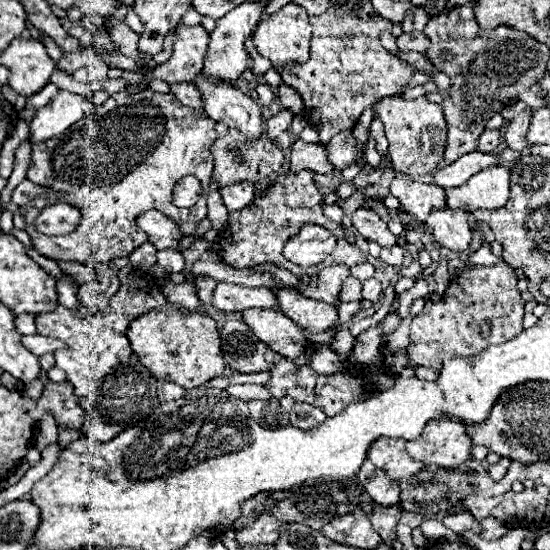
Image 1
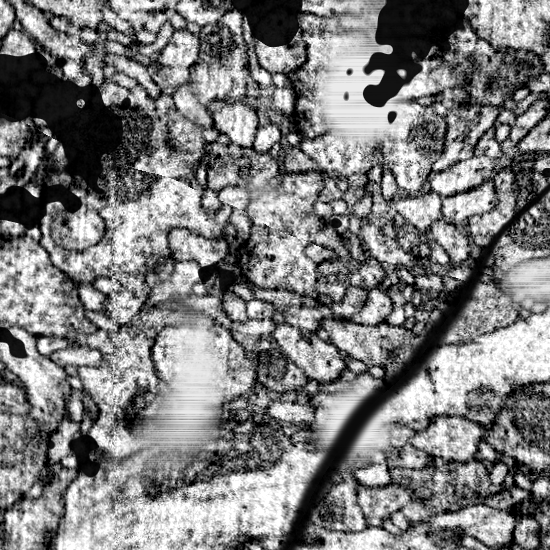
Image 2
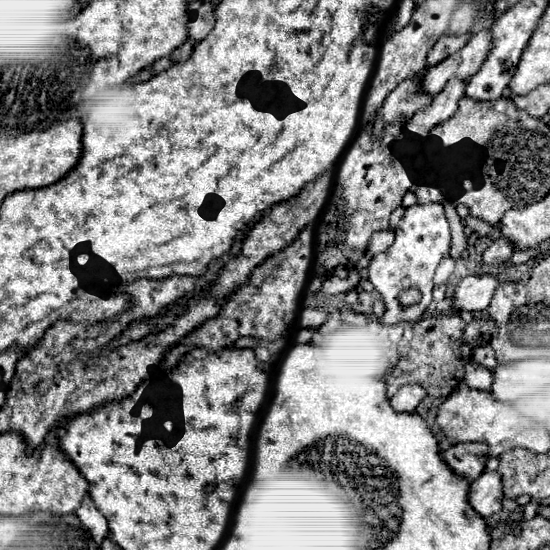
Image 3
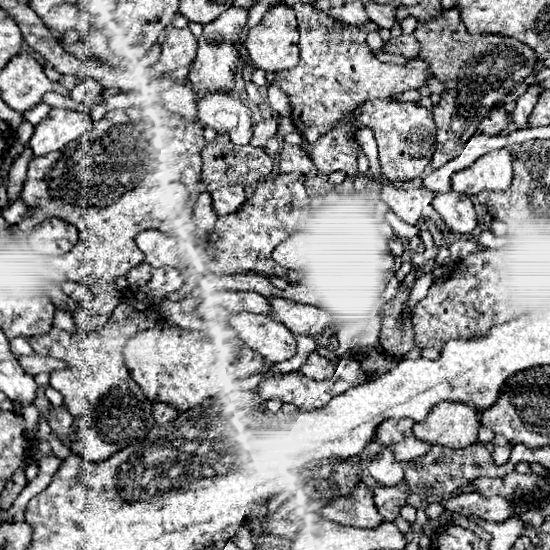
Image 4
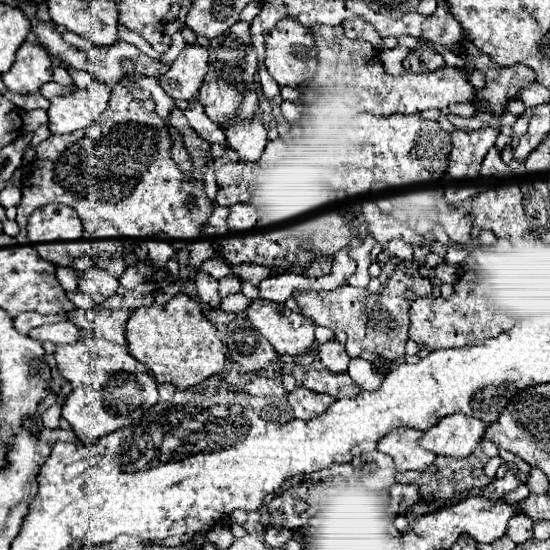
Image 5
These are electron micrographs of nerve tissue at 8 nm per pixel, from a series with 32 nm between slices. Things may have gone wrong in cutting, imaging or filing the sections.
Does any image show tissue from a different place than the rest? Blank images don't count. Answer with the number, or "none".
3

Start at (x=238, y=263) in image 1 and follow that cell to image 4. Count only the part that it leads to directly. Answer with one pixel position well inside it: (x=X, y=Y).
(x=244, y=242)

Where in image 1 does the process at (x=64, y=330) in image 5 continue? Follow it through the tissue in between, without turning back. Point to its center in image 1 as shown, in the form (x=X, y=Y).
(x=38, y=345)

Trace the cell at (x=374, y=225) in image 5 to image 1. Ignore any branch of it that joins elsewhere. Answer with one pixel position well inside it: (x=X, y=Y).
(x=369, y=225)

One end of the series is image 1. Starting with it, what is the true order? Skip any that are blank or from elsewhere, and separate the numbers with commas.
1, 4, 2, 5

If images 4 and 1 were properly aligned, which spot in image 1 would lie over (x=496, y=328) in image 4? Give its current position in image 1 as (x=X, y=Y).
(x=491, y=347)

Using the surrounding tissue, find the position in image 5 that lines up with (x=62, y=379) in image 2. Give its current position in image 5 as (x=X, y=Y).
(x=38, y=355)

